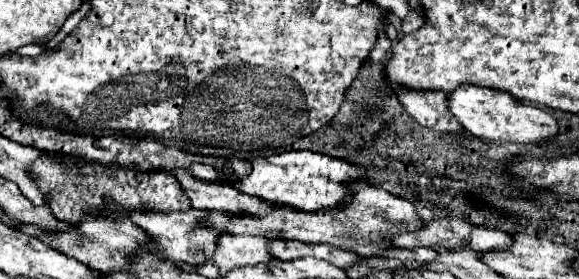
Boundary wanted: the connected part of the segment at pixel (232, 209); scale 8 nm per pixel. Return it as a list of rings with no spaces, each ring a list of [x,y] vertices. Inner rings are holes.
[[[181,168],[171,170],[171,174],[177,178],[181,190],[187,194],[191,208],[197,210],[219,210],[229,214],[239,214],[239,212],[259,214],[259,210],[265,210],[265,206],[269,206],[259,198],[249,198],[249,194],[241,194],[239,190],[233,190],[233,186],[229,184],[199,182],[187,170]]]

